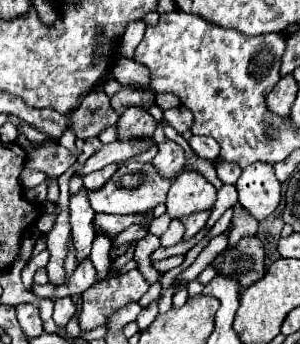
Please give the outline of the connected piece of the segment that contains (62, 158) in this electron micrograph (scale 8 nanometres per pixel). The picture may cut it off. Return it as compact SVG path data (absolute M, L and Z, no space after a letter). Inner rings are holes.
M62 145L60 147L48 147L48 149L32 149L32 153L26 157L26 167L36 169L36 171L44 171L48 177L60 177L70 165L76 163L76 159L80 157L82 149L74 149L68 151Z

